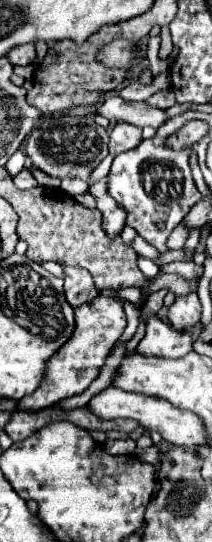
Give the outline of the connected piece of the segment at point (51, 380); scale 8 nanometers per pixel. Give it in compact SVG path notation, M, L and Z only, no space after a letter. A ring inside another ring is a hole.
M99 295L91 303L85 303L75 309L75 329L73 335L67 339L65 345L59 347L59 351L47 361L43 379L39 387L27 395L27 399L19 399L19 409L43 409L55 405L59 399L79 395L83 393L91 381L99 375L105 357L109 355L111 347L119 341L119 337L125 331L125 313L121 307L121 301L115 297Z

